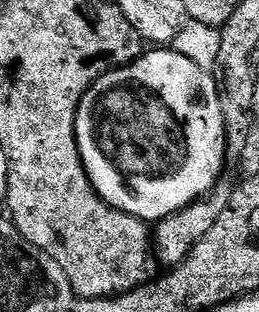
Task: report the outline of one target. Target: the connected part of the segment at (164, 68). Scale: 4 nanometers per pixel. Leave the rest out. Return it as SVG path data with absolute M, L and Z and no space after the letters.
M157 47L141 54L137 61L125 65L119 69L112 69L107 75L99 78L94 85L83 95L83 99L77 108L77 118L75 119L75 135L77 136L77 146L79 155L83 159L83 167L95 187L95 191L103 201L111 208L118 209L120 213L126 213L132 217L146 223L156 223L163 220L167 215L177 213L183 207L187 207L193 201L200 201L214 185L217 184L226 168L225 160L225 124L223 123L223 111L219 111L219 95L217 94L217 84L212 72L208 69L200 69L191 59L179 55L172 48Z

